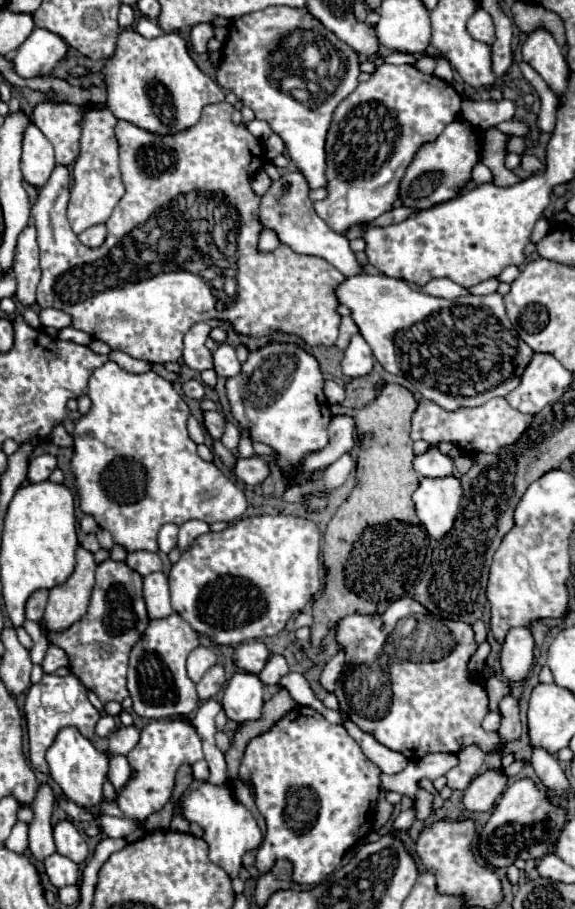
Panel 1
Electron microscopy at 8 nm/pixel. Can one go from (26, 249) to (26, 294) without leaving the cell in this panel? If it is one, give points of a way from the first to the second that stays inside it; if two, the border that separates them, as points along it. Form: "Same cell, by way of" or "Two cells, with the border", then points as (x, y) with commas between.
Same cell, by way of (26, 272)

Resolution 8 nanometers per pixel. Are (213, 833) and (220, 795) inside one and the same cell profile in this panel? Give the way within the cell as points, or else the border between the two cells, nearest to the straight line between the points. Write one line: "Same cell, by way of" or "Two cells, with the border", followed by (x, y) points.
Same cell, by way of (212, 832), (220, 809)

